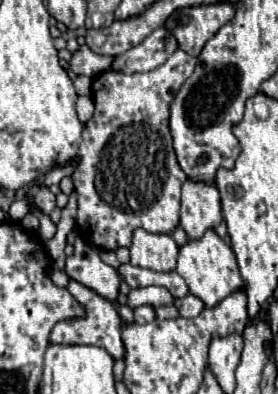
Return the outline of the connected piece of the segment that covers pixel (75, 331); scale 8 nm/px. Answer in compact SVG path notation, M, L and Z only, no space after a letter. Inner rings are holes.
M73 279L69 281L67 289L79 303L85 303L87 315L85 315L85 319L71 319L71 321L57 323L55 329L51 331L49 343L53 343L53 345L57 345L57 343L63 343L63 345L95 345L95 347L103 347L113 359L125 359L125 347L121 341L121 327L119 327L121 317L117 315L113 303L109 303L107 299L103 299L101 295L97 295L95 291L87 289L85 285L73 281Z

